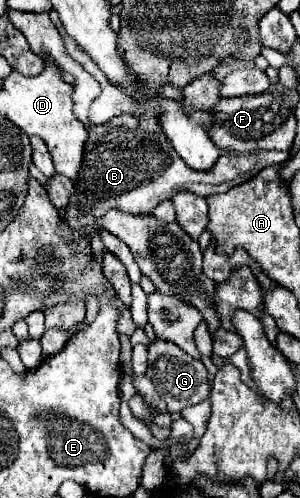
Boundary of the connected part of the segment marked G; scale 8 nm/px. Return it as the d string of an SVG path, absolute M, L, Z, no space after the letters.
M155 338L147 346L147 376L155 384L157 392L161 398L167 402L169 412L183 412L187 406L199 404L201 400L207 398L209 394L209 384L207 384L207 370L201 360L195 360L193 356L185 354L179 346Z

